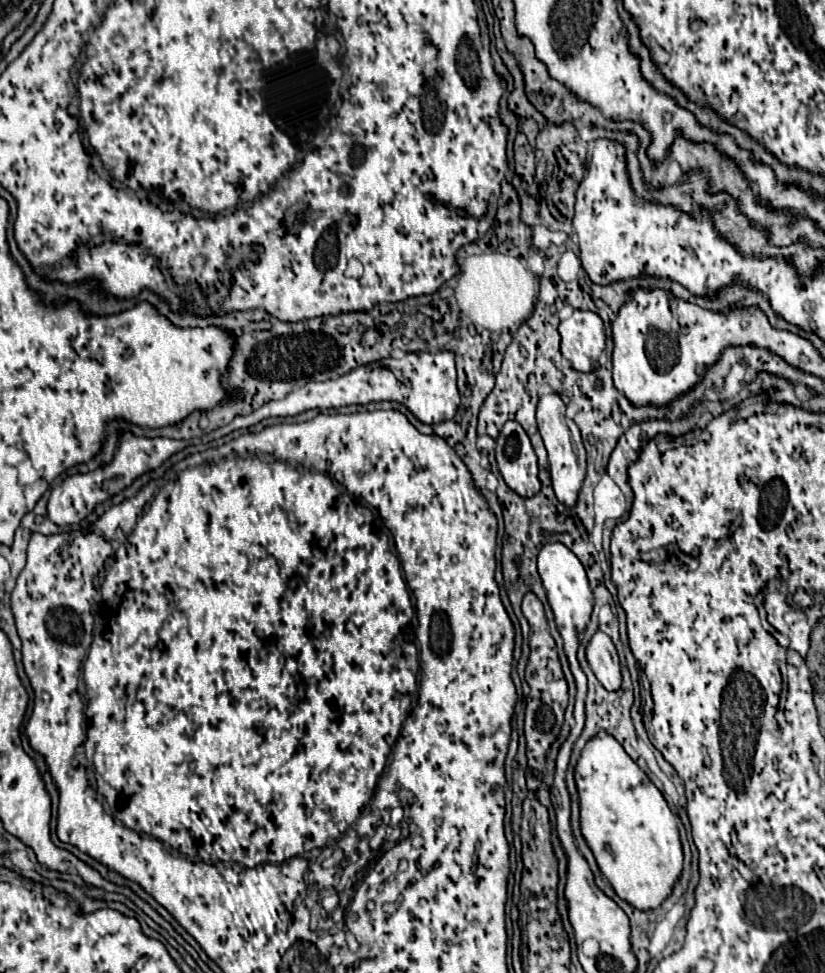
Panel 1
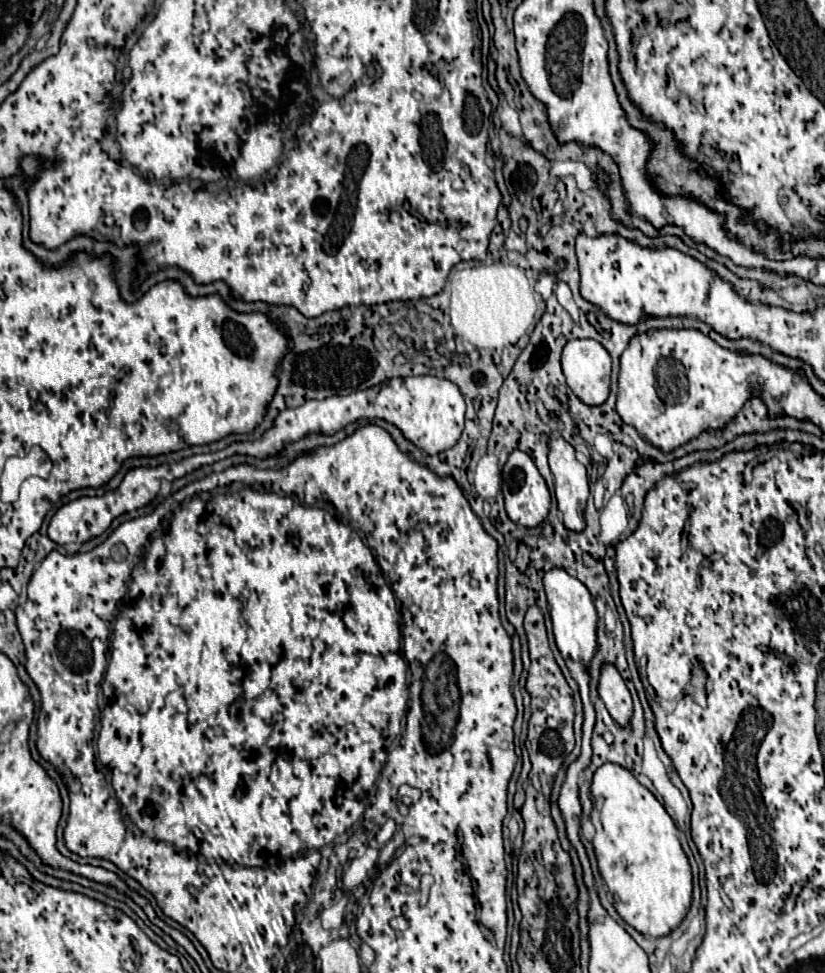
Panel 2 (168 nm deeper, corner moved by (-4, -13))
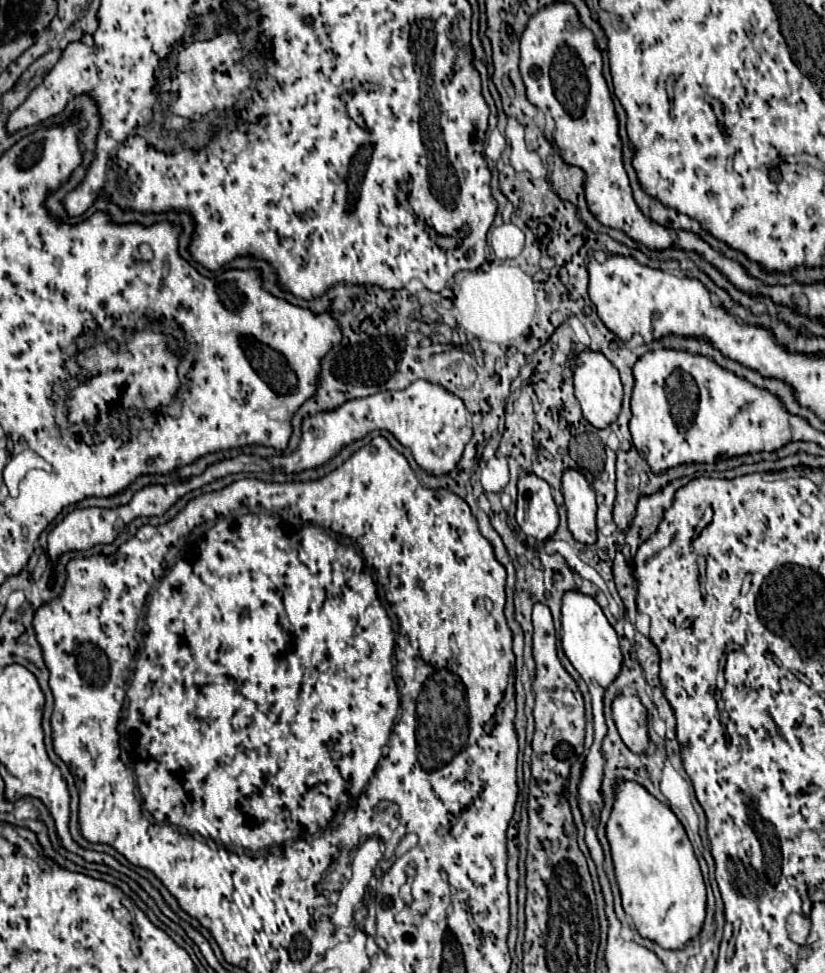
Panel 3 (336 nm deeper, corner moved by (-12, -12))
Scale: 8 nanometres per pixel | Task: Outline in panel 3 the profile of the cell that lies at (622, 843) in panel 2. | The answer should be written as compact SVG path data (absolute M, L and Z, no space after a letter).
M621 782L617 786L615 806L607 824L607 838L611 844L617 884L621 888L623 910L633 918L637 932L643 938L649 938L651 942L667 950L681 950L695 936L699 936L705 922L705 914L707 914L705 882L701 876L699 862L693 854L693 846L685 834L685 828L681 826L677 816L671 812L671 808L661 804L655 796L651 796L639 784Z

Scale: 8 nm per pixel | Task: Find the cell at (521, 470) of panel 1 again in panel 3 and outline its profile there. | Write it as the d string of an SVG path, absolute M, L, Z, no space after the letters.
M521 476L517 498L517 524L521 532L537 542L545 542L551 538L559 524L557 506L551 496L549 484L539 476Z

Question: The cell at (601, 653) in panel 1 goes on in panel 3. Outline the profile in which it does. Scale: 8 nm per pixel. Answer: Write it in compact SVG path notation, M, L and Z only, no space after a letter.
M617 696L613 702L613 720L625 746L635 754L645 754L649 746L647 710L639 698Z

